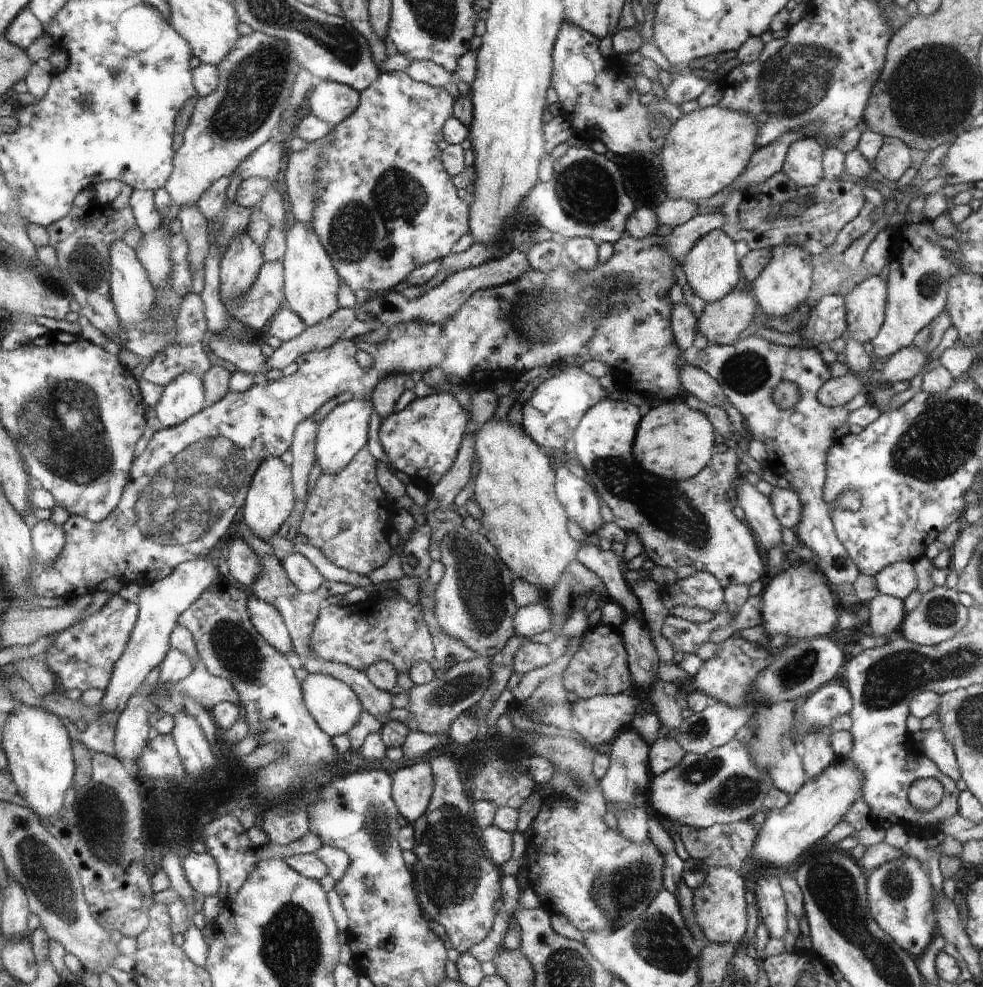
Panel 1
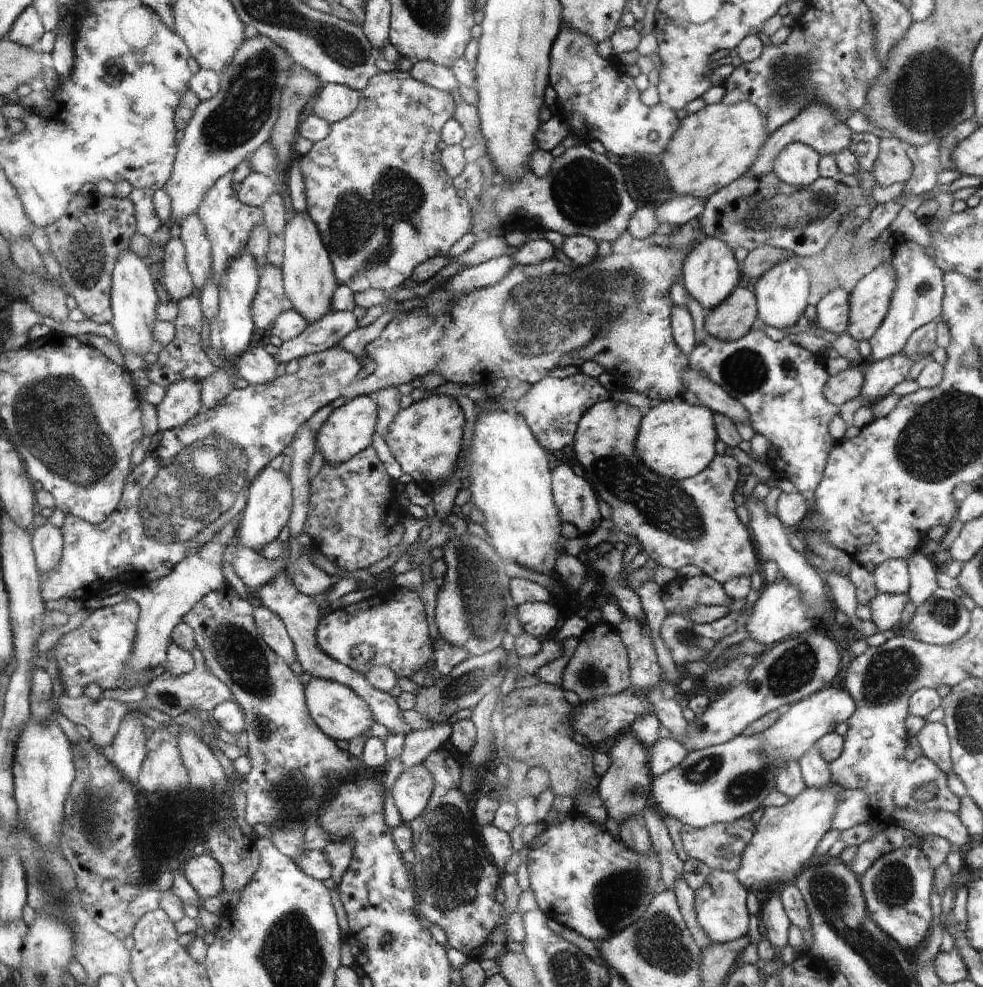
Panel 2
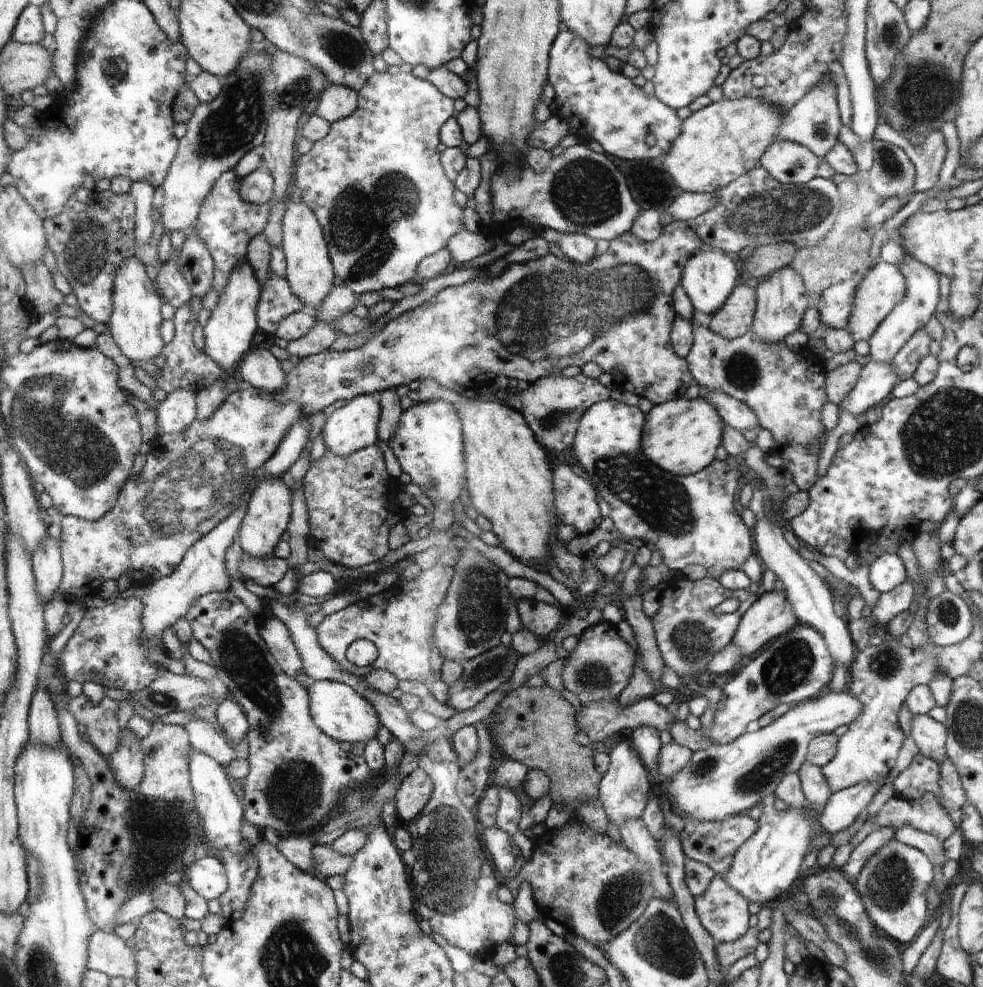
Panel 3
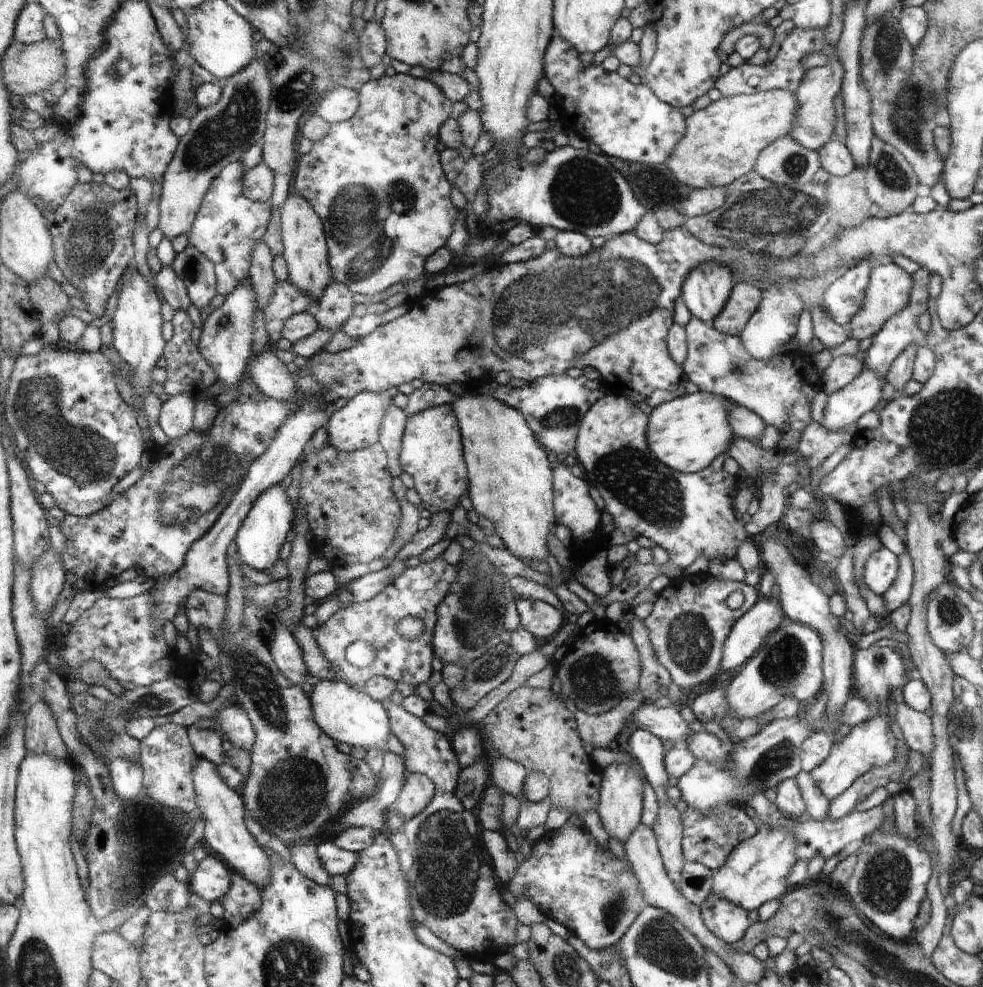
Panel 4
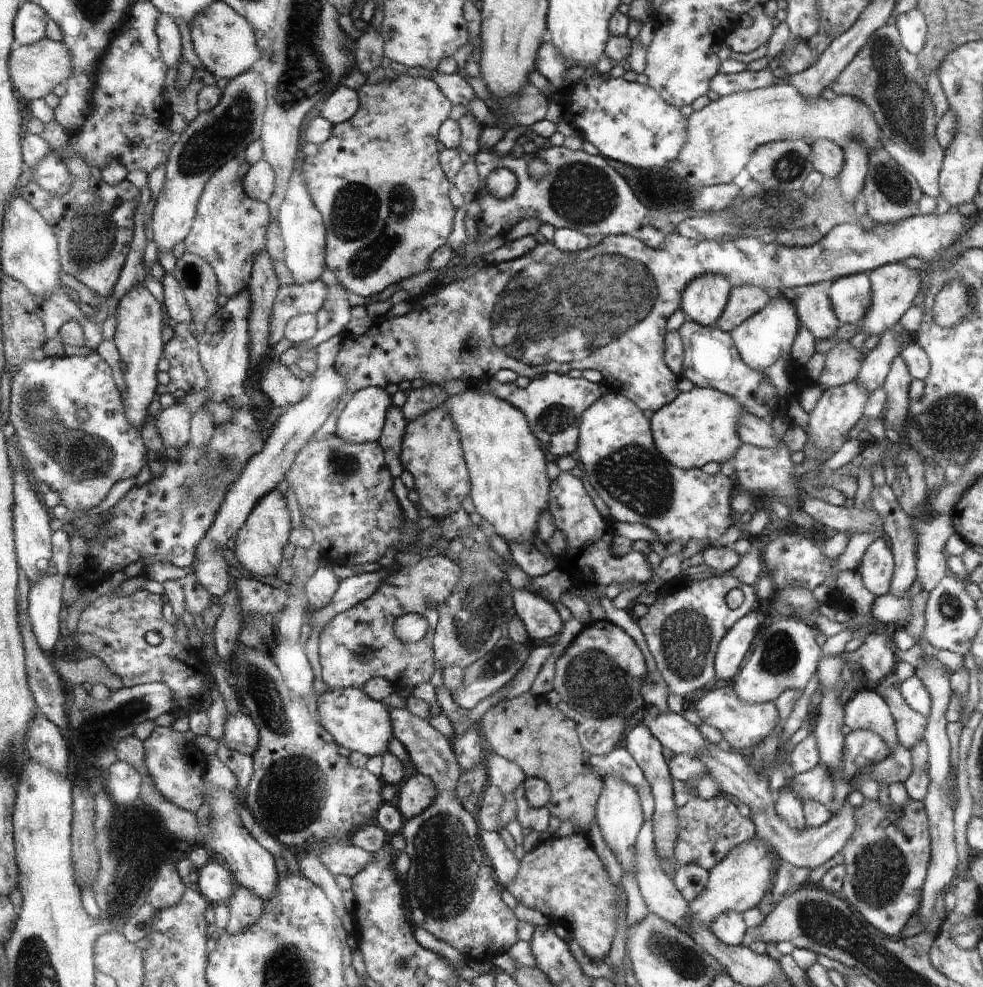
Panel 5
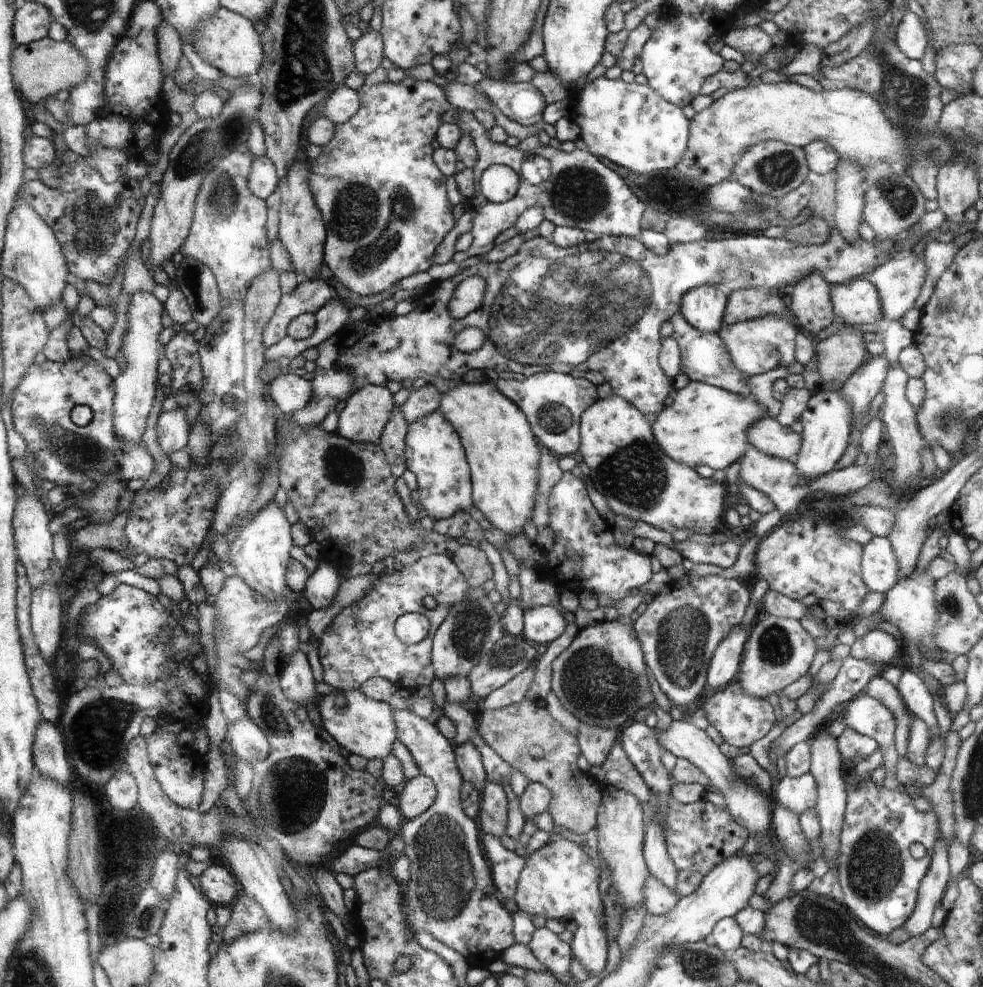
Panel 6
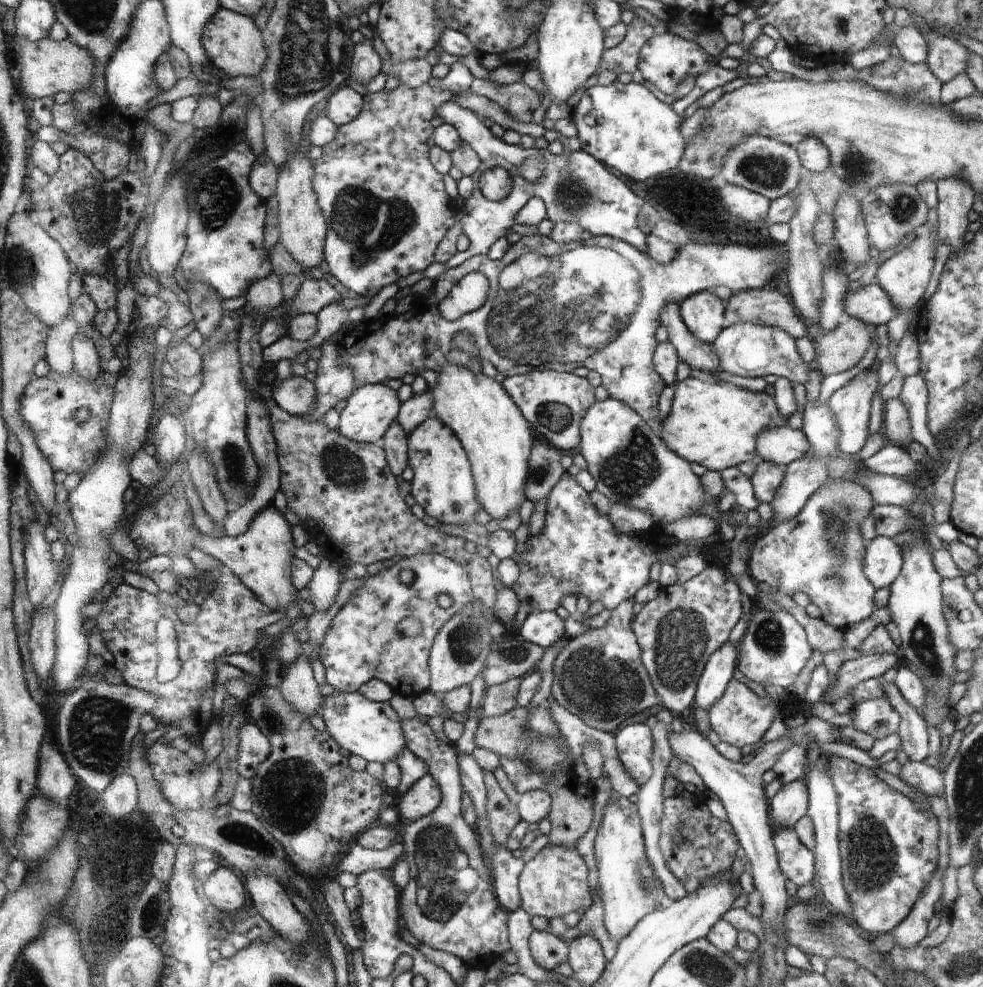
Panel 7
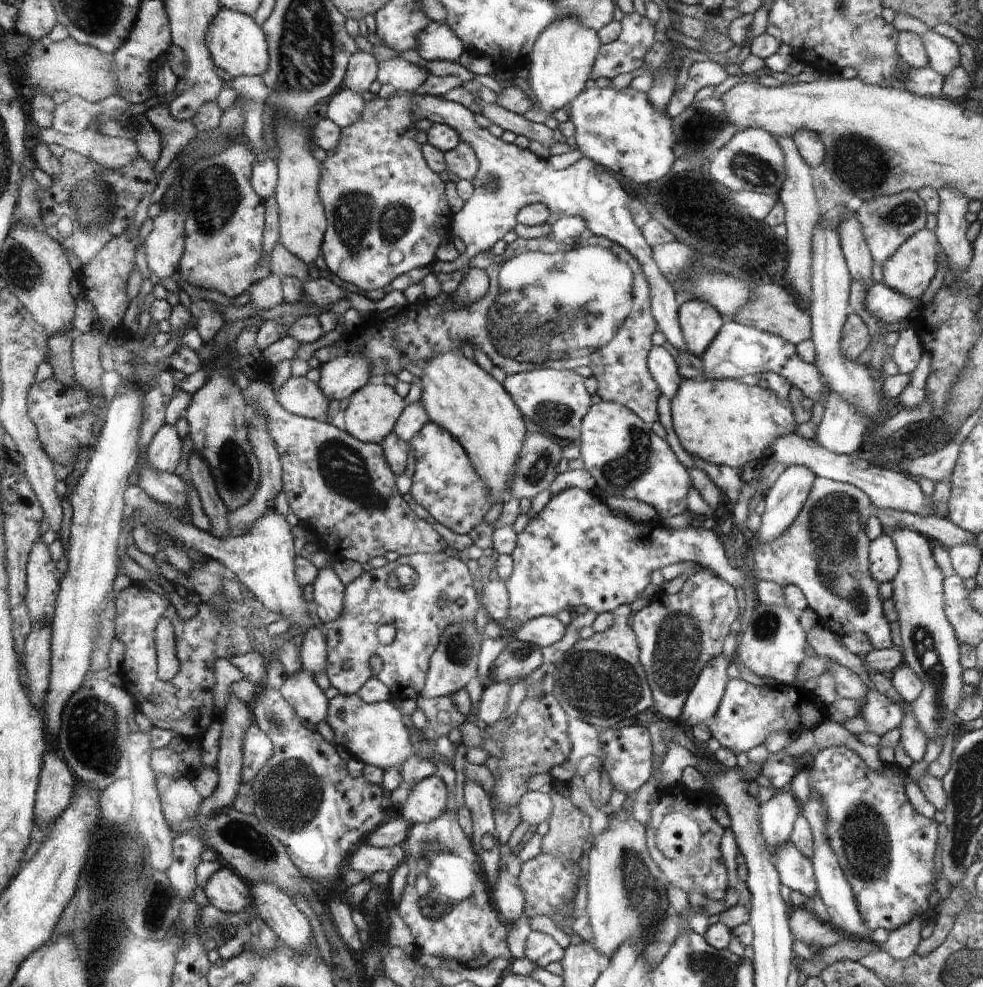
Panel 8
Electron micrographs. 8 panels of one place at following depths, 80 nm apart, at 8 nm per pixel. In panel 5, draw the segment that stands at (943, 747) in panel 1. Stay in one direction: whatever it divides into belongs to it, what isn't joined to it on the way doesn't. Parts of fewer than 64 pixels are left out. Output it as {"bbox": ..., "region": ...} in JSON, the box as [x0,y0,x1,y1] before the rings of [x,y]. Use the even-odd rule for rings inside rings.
{"bbox":[874,684,927,749],"region":[[[880,684],[874,691],[886,701],[890,709],[895,722],[898,742],[909,749],[915,747],[923,740],[927,718],[907,705],[897,687],[885,688]]]}

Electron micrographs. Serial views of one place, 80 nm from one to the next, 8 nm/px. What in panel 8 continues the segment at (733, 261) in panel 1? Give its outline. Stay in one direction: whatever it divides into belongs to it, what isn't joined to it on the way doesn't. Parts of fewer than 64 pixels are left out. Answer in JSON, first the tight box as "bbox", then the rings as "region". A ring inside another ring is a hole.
{"bbox":[679,298,725,356],"region":[[[699,298],[680,302],[679,323],[690,354],[700,356],[716,338],[725,321],[717,308]]]}

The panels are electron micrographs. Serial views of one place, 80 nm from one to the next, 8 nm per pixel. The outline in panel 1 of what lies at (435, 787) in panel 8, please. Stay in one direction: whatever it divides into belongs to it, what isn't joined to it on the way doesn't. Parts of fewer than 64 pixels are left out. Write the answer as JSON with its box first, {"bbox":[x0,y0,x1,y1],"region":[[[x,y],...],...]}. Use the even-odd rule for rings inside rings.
{"bbox":[393,761,432,823],"region":[[[425,761],[406,764],[393,774],[393,797],[399,814],[410,823],[429,808],[432,796],[432,766]]]}

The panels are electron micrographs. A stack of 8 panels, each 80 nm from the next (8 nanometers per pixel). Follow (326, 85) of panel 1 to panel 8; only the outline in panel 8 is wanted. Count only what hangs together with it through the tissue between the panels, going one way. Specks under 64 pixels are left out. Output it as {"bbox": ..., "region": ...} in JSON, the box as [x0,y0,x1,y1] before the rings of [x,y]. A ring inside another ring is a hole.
{"bbox":[326,88,365,128],"region":[[[342,88],[330,97],[326,115],[340,128],[346,128],[360,120],[365,106],[365,100],[358,93]]]}

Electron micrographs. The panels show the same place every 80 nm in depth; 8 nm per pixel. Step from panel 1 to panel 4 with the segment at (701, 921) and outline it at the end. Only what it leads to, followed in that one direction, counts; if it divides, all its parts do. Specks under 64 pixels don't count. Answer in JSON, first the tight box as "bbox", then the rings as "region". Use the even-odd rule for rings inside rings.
{"bbox":[700,897,751,945],"region":[[[720,897],[712,898],[711,905],[701,904],[700,909],[706,928],[727,945],[740,940],[751,925],[743,906]]]}

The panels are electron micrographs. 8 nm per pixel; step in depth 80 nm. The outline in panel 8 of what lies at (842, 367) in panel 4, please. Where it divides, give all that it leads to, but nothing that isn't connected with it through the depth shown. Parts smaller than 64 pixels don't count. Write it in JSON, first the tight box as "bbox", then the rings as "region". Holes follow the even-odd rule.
{"bbox":[839,312,871,361],"region":[[[850,312],[839,340],[842,356],[845,356],[849,361],[856,361],[860,354],[866,351],[870,342],[871,336],[862,317]]]}

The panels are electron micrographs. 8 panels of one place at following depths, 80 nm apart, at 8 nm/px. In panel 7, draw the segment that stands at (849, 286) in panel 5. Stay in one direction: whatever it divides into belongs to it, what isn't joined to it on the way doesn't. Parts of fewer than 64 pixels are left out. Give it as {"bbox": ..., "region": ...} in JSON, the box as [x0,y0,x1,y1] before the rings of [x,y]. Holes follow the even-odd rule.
{"bbox":[843,281,898,326],"region":[[[875,281],[856,290],[848,288],[843,308],[848,316],[862,321],[866,326],[887,324],[898,314],[886,291]]]}

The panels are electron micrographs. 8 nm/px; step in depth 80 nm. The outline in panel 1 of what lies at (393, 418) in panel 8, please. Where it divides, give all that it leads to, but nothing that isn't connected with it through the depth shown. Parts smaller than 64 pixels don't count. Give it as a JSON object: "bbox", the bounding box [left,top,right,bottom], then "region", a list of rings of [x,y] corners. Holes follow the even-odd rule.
{"bbox":[315,398,376,474],"region":[[[354,398],[348,402],[337,404],[327,416],[319,422],[315,440],[315,463],[322,473],[338,474],[356,458],[360,448],[369,442],[369,425],[376,409],[370,400]]]}

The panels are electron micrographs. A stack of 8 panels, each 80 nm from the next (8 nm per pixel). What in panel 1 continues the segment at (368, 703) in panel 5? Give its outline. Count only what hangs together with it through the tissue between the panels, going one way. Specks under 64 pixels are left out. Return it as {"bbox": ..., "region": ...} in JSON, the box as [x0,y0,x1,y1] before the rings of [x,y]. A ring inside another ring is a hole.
{"bbox":[301,673,364,738],"region":[[[308,673],[301,684],[306,708],[309,709],[313,719],[317,721],[322,730],[331,738],[346,735],[358,722],[360,713],[364,711],[357,693],[349,685],[333,676],[322,673]]]}

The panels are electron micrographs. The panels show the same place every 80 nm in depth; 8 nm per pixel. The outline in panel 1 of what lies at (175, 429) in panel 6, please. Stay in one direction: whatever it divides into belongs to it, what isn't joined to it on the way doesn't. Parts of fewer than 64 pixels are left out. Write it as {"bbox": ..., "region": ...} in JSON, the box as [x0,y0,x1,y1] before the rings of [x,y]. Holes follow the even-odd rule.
{"bbox":[153,373,206,428],"region":[[[194,373],[179,374],[163,386],[160,400],[153,408],[160,424],[166,428],[184,423],[206,408],[204,380]]]}

